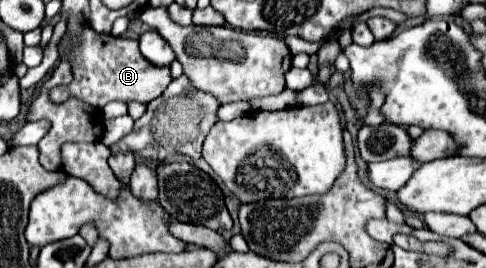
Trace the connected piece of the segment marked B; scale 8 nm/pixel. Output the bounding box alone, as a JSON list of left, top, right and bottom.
[50,29,172,107]

